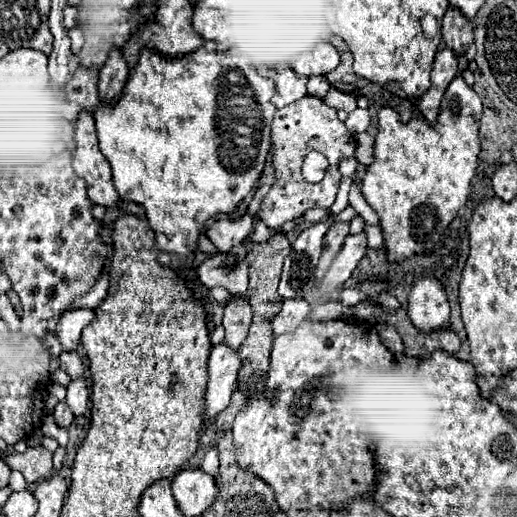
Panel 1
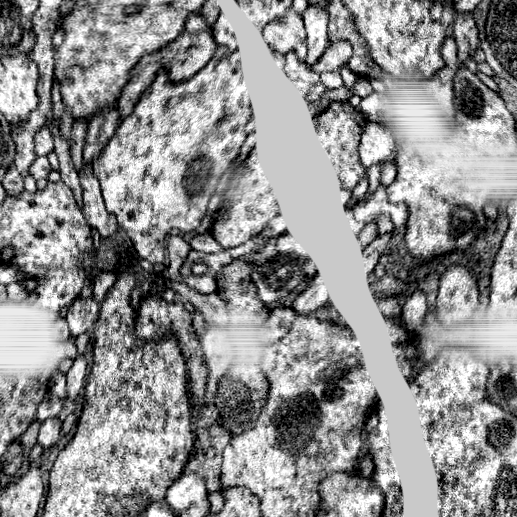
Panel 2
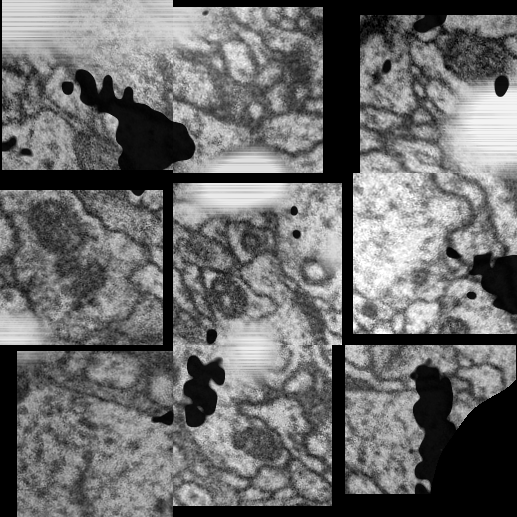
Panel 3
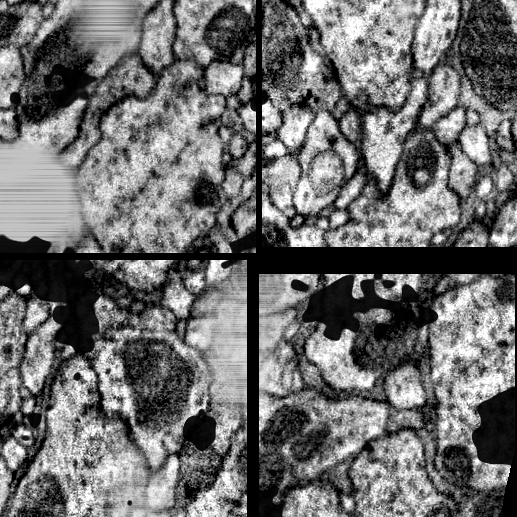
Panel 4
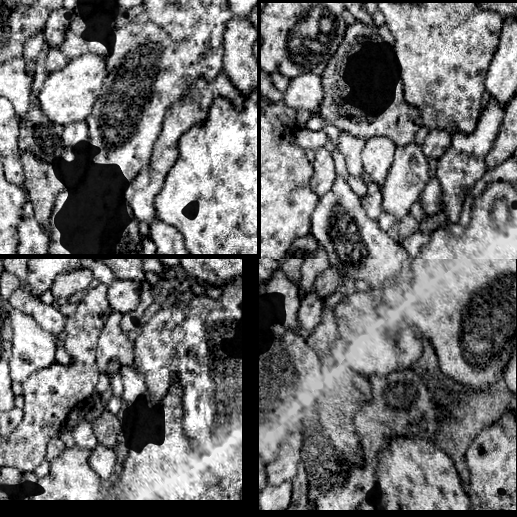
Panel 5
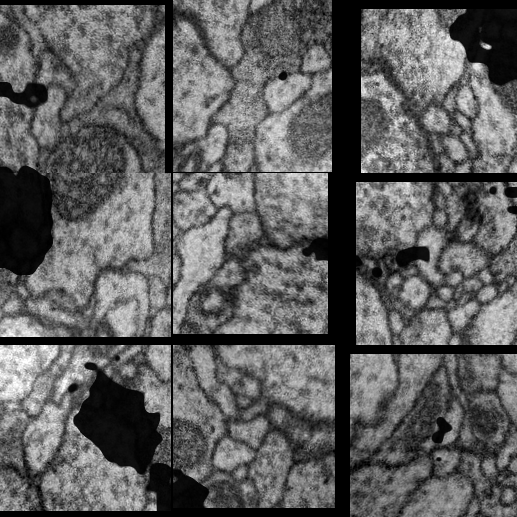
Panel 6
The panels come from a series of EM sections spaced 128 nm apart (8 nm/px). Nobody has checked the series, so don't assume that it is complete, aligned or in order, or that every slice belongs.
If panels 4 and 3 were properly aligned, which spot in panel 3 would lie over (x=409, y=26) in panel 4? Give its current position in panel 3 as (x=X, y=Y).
(x=377, y=474)

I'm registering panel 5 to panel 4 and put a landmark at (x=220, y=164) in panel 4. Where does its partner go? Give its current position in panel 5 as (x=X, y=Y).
(x=307, y=175)

